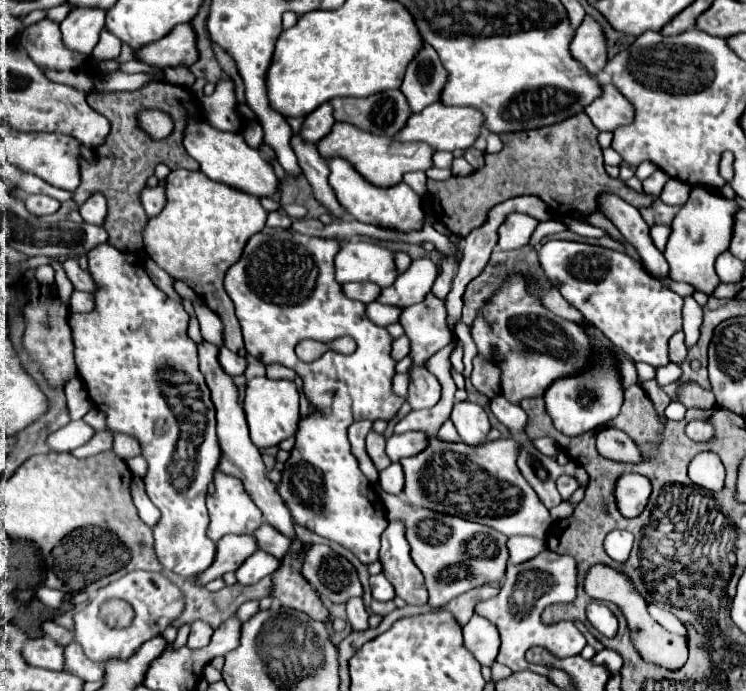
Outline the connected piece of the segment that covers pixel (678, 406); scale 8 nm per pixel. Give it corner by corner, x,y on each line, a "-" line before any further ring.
673,400
673,404
669,404
669,406
667,406
665,416
667,416
669,420
683,420
683,418
685,418
685,406
683,406
681,402

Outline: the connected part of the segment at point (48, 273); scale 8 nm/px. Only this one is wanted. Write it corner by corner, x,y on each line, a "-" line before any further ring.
39,266
35,270
35,280
39,284
53,284
55,282
55,270
51,266

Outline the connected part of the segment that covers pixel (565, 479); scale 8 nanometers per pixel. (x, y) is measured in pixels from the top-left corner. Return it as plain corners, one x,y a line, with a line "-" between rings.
559,476
557,478
557,490
563,496
563,500
567,500
577,488
579,488
579,484
575,482
575,478
571,478
571,476

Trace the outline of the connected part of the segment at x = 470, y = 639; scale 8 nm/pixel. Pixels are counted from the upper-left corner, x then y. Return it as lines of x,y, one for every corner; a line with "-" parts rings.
475,614
463,626
463,642
465,642
465,648
481,664
491,666
497,656
497,650
499,650
499,632
489,620

